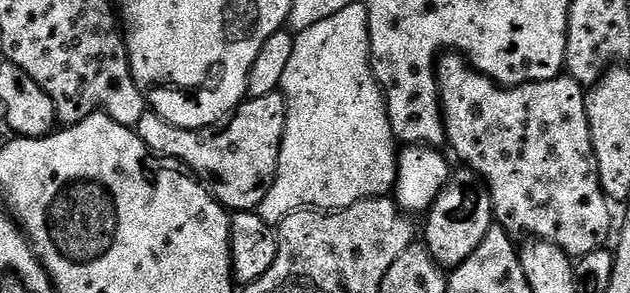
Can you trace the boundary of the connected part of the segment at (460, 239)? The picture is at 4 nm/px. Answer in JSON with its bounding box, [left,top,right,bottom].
[424,167,495,271]

